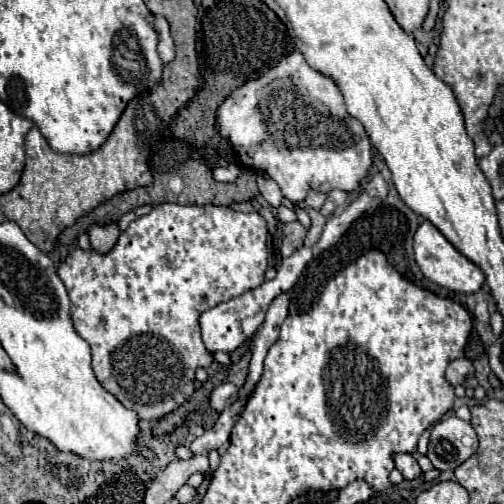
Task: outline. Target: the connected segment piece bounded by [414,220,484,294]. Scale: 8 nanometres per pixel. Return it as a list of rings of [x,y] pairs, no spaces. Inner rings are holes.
[[[424,220],[424,222],[418,226],[416,234],[414,234],[414,260],[416,260],[418,268],[422,270],[422,274],[424,274],[430,282],[434,282],[434,284],[438,284],[438,286],[444,286],[444,288],[448,288],[448,290],[452,290],[452,292],[474,294],[474,292],[478,292],[478,290],[482,288],[482,284],[484,284],[484,274],[482,274],[482,270],[480,270],[476,264],[472,264],[468,258],[464,258],[428,220]]]

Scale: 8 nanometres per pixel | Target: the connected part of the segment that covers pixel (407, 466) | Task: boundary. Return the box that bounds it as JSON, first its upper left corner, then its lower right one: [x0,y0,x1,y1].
[392,454,422,480]

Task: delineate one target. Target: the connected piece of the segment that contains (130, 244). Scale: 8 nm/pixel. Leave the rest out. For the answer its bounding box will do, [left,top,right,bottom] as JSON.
[58,204,266,420]

